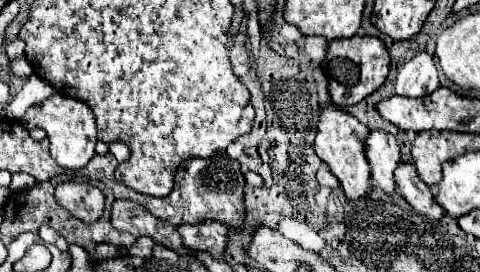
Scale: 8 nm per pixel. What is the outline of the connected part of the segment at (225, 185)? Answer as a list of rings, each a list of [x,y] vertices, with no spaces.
[[[214,152],[208,160],[202,160],[202,158],[184,160],[176,170],[176,186],[172,194],[168,194],[166,198],[142,196],[130,190],[130,200],[142,204],[148,212],[152,212],[162,220],[168,220],[174,226],[200,224],[204,220],[218,220],[234,230],[242,230],[244,216],[246,216],[244,186],[246,186],[246,180],[240,170],[240,162],[230,158],[226,152]]]

